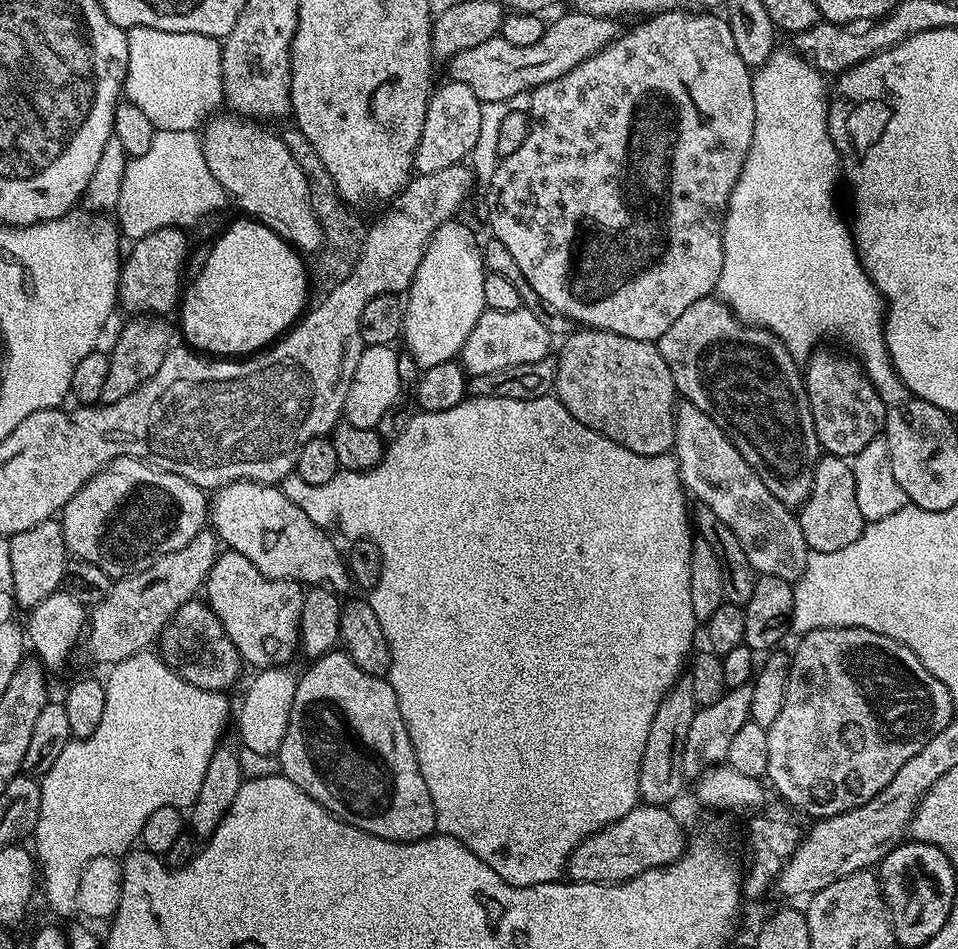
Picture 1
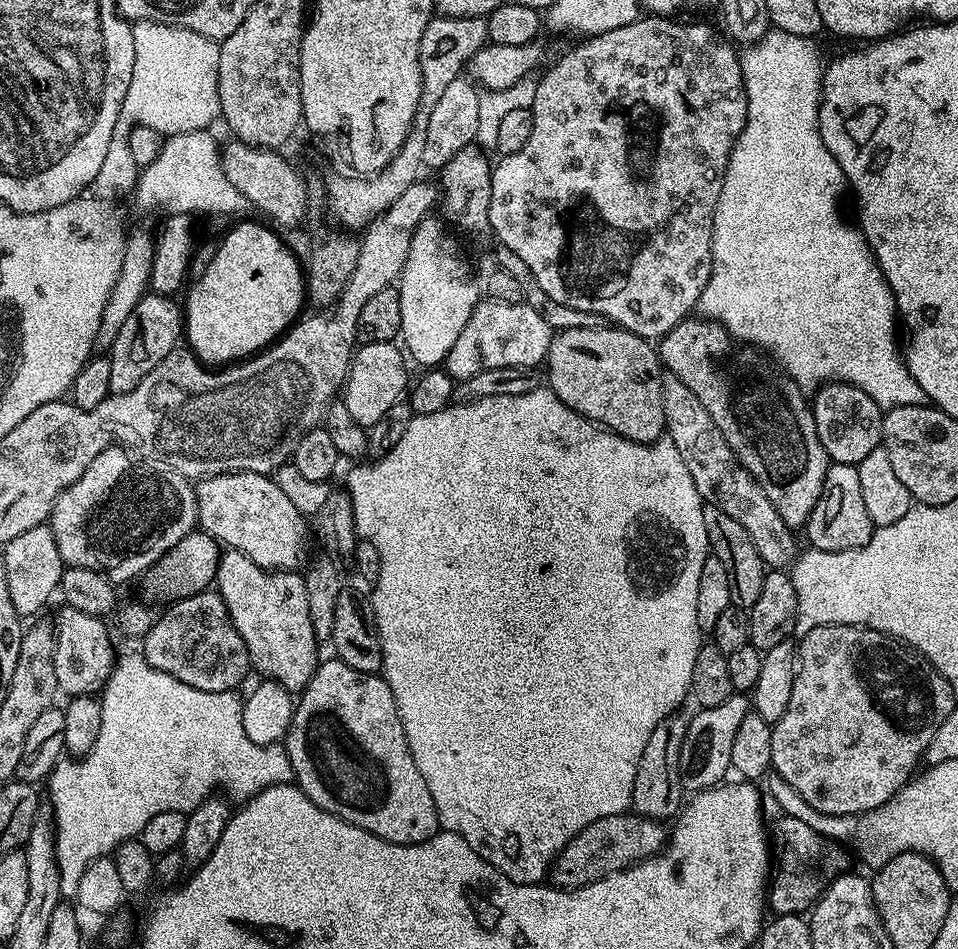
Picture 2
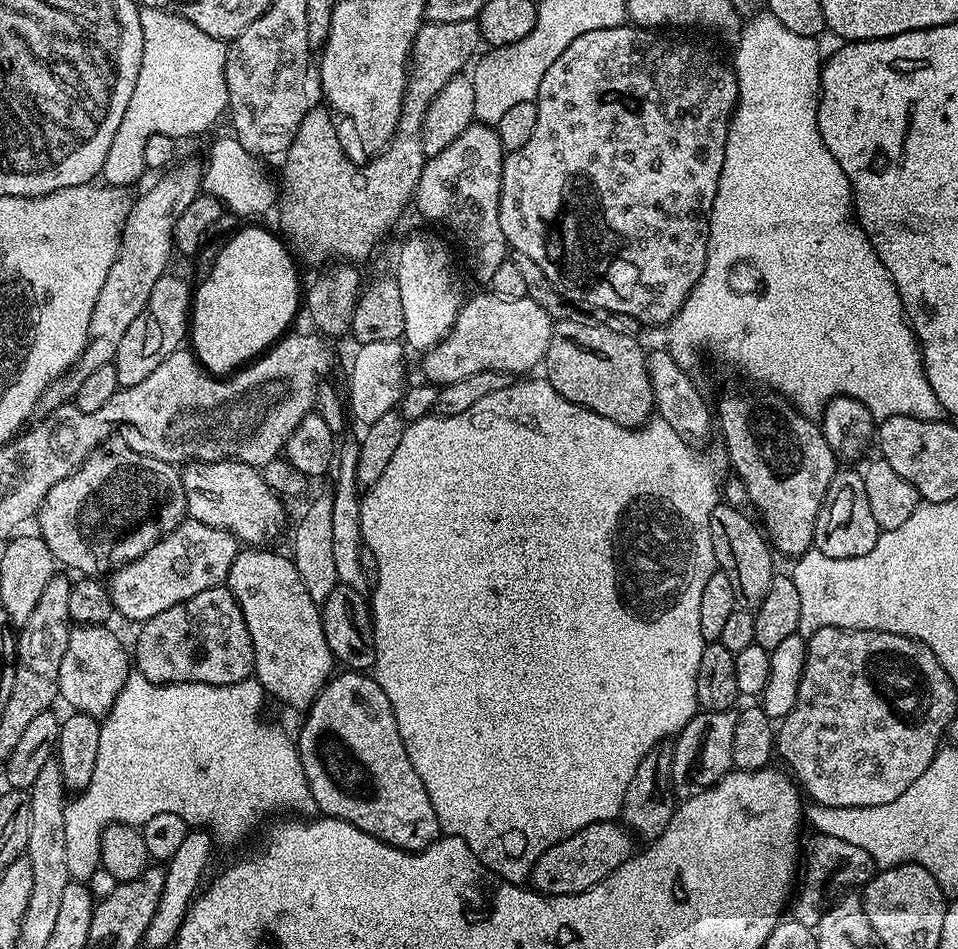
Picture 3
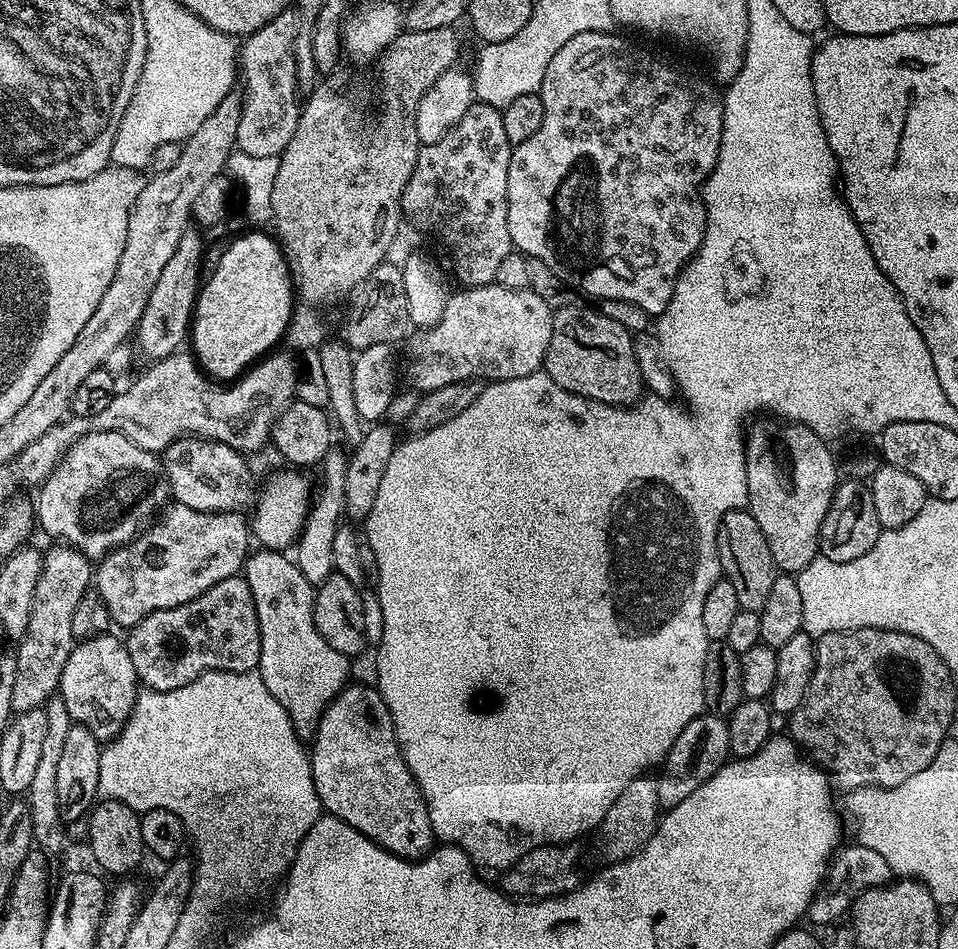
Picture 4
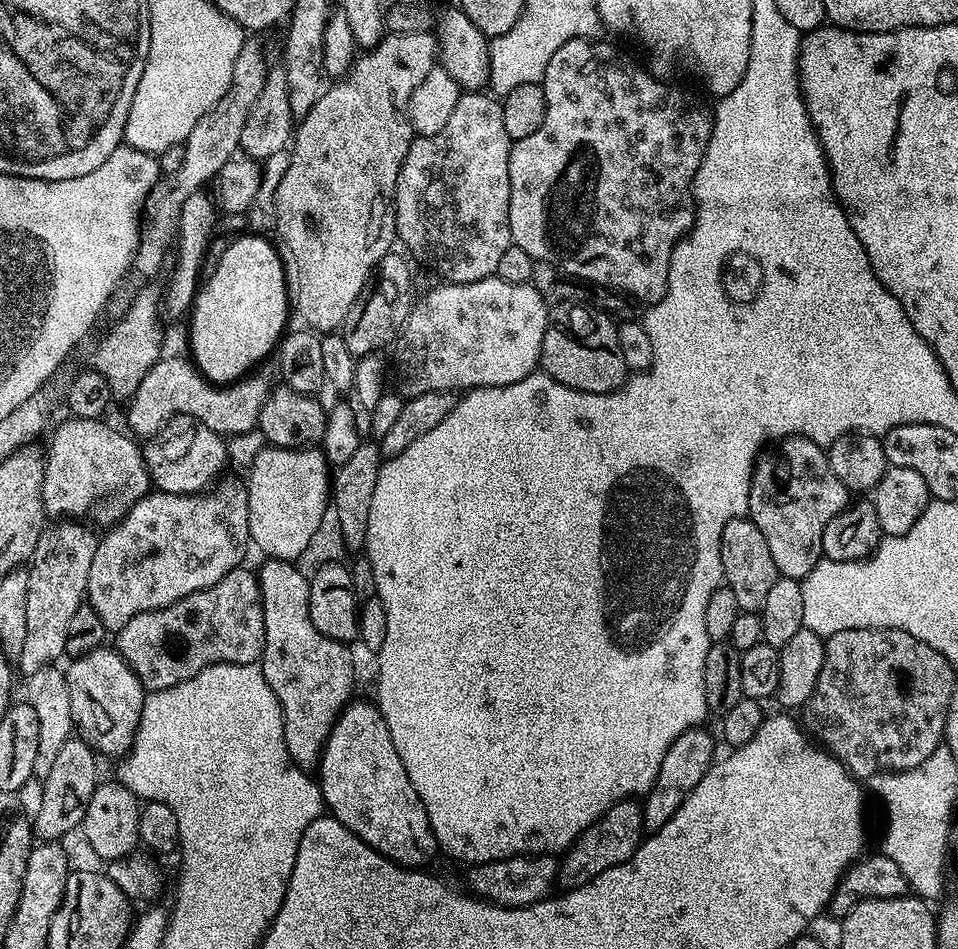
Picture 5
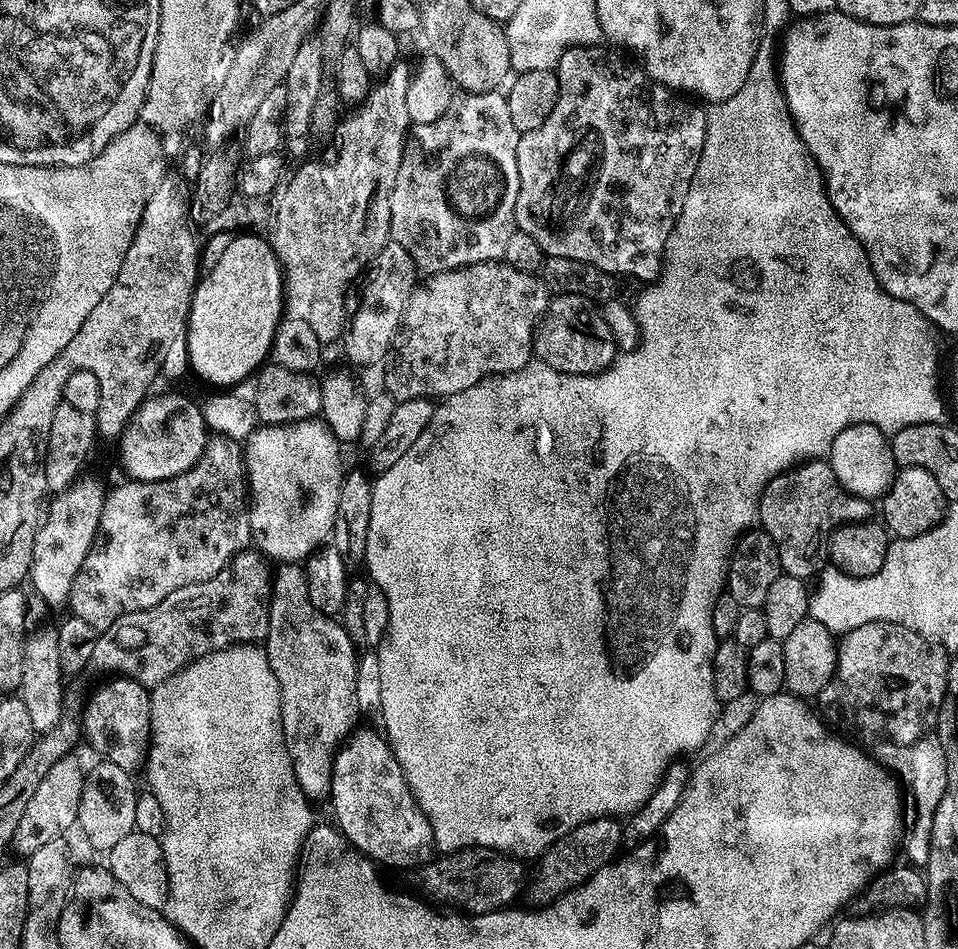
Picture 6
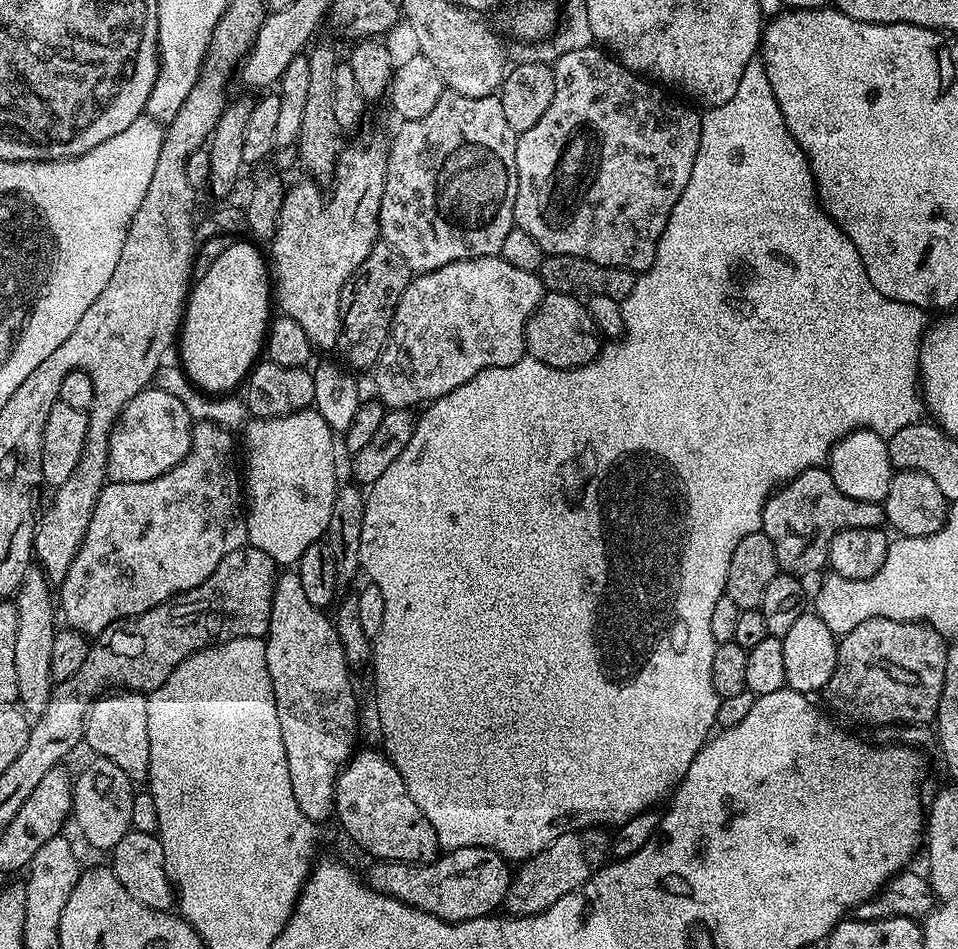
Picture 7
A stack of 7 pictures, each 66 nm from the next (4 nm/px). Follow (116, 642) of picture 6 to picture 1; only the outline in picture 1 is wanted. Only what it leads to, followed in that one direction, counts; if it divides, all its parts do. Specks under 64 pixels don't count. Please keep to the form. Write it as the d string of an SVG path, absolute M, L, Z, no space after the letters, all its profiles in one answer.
M203 599L187 600L160 633L158 655L181 678L202 690L224 692L240 676L242 661L238 646L230 642L216 611Z

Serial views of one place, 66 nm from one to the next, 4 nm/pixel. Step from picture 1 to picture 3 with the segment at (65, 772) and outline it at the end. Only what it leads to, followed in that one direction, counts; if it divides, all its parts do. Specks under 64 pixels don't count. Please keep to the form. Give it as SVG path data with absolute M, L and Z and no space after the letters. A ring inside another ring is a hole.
M135 670L129 671L126 682L122 686L122 690L118 694L118 698L114 702L114 706L111 708L111 710L108 711L107 716L103 717L100 726L100 737L98 738L98 762L94 762L94 774L90 778L90 782L84 788L83 792L73 795L71 799L69 799L64 805L64 822L66 824L66 856L100 856L100 835L104 832L105 827L113 822L131 824L133 826L139 825L146 816L146 812L143 812L144 804L148 804L147 811L151 814L162 814L163 812L178 814L178 818L182 818L183 820L185 820L189 826L199 826L205 830L210 830L213 837L215 837L215 839L219 841L219 843L221 840L221 842L224 844L238 843L239 840L247 834L248 828L254 827L255 824L263 818L264 812L272 812L275 810L275 808L293 808L293 810L296 811L293 813L296 814L304 814L300 812L315 813L317 811L317 806L314 802L314 798L310 794L310 786L306 782L306 774L302 770L302 762L300 761L300 750L297 741L293 739L293 737L291 740L291 738L288 737L282 729L275 728L275 726L272 724L263 724L263 722L260 721L260 707L263 706L264 700L266 701L266 693L264 687L261 686L259 680L255 678L249 678L247 680L243 680L242 682L234 682L233 684L155 684L154 682L150 682L150 678L146 678L141 672ZM127 788L133 788L133 792L129 794L128 800L126 797L120 796L120 792L126 791Z

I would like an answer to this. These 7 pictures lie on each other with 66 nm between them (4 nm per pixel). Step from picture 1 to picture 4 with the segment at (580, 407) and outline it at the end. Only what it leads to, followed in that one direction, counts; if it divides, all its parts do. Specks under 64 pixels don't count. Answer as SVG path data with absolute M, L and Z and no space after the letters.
M588 308L555 309L550 346L544 355L543 371L562 390L603 404L631 406L641 399L642 385L638 362L634 358L633 333L627 332L612 316L599 316Z

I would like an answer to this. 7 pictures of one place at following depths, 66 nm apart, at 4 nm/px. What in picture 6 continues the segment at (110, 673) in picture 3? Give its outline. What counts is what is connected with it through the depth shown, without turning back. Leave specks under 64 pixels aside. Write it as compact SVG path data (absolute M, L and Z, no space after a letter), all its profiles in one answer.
M108 678L92 692L82 715L82 736L100 758L126 770L129 774L145 767L148 758L148 737L152 735L152 698L149 689L138 682Z

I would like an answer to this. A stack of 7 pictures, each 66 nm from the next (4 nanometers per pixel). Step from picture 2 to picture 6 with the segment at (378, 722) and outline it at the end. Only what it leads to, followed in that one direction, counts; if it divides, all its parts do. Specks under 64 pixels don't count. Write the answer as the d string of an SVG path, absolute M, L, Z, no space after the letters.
M357 727L340 746L332 764L330 789L332 812L336 815L334 824L351 847L377 865L385 869L416 870L433 863L437 855L436 839L402 774L402 766L398 766L398 758L394 758L392 747L377 729L376 732L372 728Z

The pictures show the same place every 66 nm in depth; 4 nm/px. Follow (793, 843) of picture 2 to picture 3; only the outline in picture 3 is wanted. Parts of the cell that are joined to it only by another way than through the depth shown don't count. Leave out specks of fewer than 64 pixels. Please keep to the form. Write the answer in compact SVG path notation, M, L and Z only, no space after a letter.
M812 834L809 840L807 837L806 844L807 847L808 844L812 847L812 853L808 857L807 855L803 857L802 871L799 873L798 883L790 900L790 916L791 919L802 922L802 926L815 929L825 907L837 899L841 890L863 889L864 885L876 875L878 869L870 854L862 850L862 846L842 842L842 838Z

